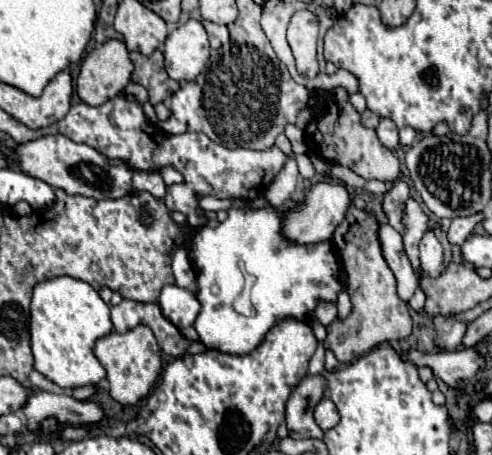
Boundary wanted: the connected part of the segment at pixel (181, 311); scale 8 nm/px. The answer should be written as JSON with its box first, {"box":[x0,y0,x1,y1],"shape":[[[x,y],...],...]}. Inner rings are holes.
{"box":[159,284,199,330],"shape":[[[175,284],[171,286],[165,286],[165,290],[161,290],[161,296],[159,296],[159,306],[161,306],[161,312],[163,316],[173,322],[179,330],[181,328],[189,328],[197,314],[199,314],[199,300],[195,298],[193,292],[185,290],[185,288],[179,288]]]}

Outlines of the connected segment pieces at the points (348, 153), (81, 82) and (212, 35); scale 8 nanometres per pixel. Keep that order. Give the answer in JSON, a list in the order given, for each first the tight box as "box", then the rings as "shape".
[{"box":[305,88,399,182],"shape":[[[335,88],[333,90],[333,100],[327,104],[327,112],[317,114],[317,118],[307,126],[305,132],[309,134],[309,140],[313,142],[315,150],[327,162],[337,162],[337,164],[349,166],[353,172],[357,172],[359,176],[363,176],[367,180],[377,178],[377,180],[383,180],[383,182],[393,182],[393,180],[399,178],[397,156],[381,144],[375,130],[361,126],[359,114],[349,104],[345,88]]]},{"box":[77,40,133,106],"shape":[[[109,40],[85,56],[77,78],[77,96],[89,106],[101,106],[109,98],[117,96],[129,84],[131,72],[133,72],[133,62],[129,60],[125,44],[119,40]]]},{"box":[203,20,229,50],"shape":[[[203,20],[203,26],[205,26],[207,34],[209,34],[211,48],[213,48],[213,50],[221,48],[223,40],[227,40],[227,36],[229,36],[229,34],[227,34],[227,28],[225,28],[225,26],[219,26],[219,24],[213,24],[213,22],[207,22],[207,20]]]}]

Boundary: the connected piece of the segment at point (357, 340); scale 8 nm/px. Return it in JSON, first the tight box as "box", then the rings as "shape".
{"box":[325,206,413,364],"shape":[[[351,206],[347,218],[335,228],[333,244],[341,254],[345,286],[353,302],[353,312],[349,314],[347,320],[335,320],[331,324],[325,348],[331,348],[341,364],[349,364],[383,342],[405,340],[411,334],[413,320],[409,316],[407,304],[397,296],[395,276],[381,256],[377,222],[373,216]]]}

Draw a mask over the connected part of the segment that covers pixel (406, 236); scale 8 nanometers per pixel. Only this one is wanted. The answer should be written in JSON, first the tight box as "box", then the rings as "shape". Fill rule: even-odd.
{"box":[401,198,441,278],"shape":[[[409,198],[407,200],[407,204],[403,208],[403,218],[401,220],[403,220],[403,226],[405,226],[405,232],[401,234],[403,236],[405,254],[409,256],[409,262],[411,262],[413,270],[415,270],[415,276],[421,278],[421,268],[419,268],[419,242],[425,236],[425,232],[435,230],[435,228],[441,228],[441,224],[431,226],[429,216],[423,212],[421,202],[417,202],[415,198]]]}

